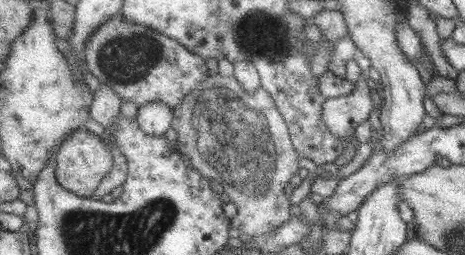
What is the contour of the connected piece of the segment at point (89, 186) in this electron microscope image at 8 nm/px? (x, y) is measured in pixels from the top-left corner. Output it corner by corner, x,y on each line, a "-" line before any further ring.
85,129
76,131
65,140
57,152
56,162
58,178
62,186
70,189
73,193
77,193
78,196
86,198
91,198
90,196
94,196
98,192
98,188
104,182
104,178
116,166
114,154
106,146
106,142
98,134
94,134
94,132
89,132

